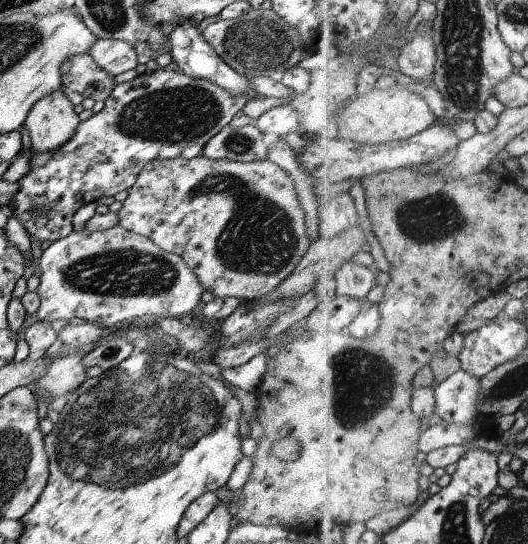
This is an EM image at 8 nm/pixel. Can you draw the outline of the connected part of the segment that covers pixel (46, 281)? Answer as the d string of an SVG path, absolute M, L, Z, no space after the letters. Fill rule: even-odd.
M115 225L104 231L87 232L86 229L72 231L65 238L52 242L44 251L39 251L37 266L40 270L36 294L40 306L35 314L38 321L48 323L68 321L72 318L86 320L98 325L104 331L118 326L133 325L158 318L180 319L188 315L200 301L201 294L207 289L184 264L184 260L171 253L163 252L150 240Z

